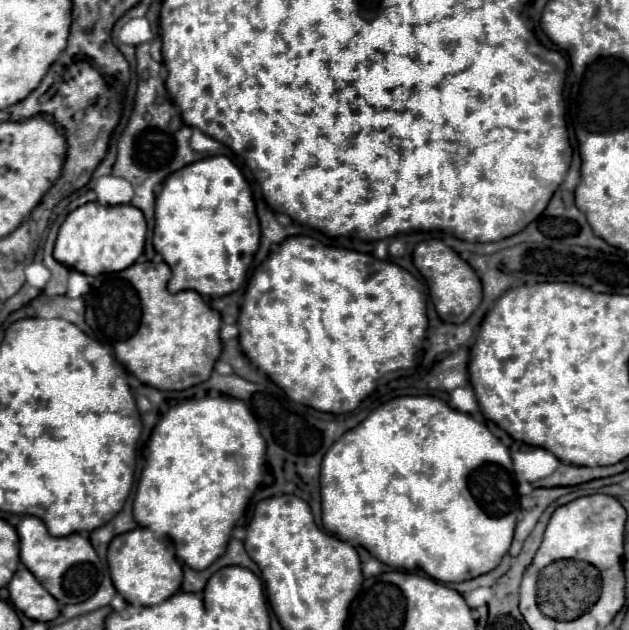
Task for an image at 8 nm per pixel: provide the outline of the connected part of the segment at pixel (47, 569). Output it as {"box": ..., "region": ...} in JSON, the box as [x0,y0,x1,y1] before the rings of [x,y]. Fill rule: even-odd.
{"box":[16,516,104,604],"region":[[[24,516],[16,530],[20,536],[22,564],[42,582],[42,586],[46,586],[46,590],[60,604],[84,602],[98,590],[102,576],[104,576],[102,562],[84,534],[70,534],[70,536],[54,538],[48,534],[46,524],[34,516]]]}

